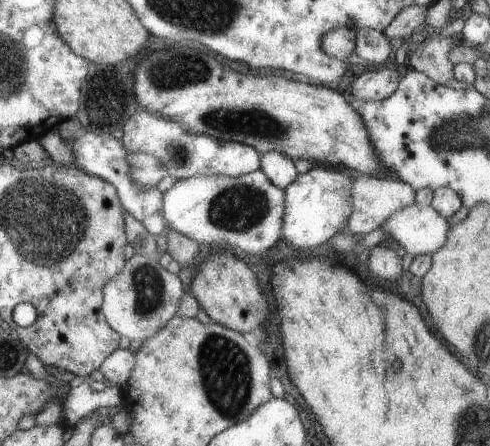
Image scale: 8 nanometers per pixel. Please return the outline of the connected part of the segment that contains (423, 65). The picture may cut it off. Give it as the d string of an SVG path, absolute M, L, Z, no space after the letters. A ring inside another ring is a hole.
M427 37L418 40L418 47L410 52L408 63L412 70L426 75L433 83L445 85L453 79L448 52L454 47L450 37Z

